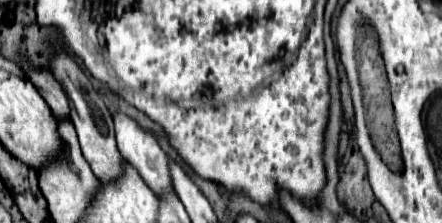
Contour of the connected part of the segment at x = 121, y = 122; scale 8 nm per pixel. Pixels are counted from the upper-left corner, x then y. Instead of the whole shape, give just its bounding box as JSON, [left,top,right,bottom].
[114,113,174,197]

